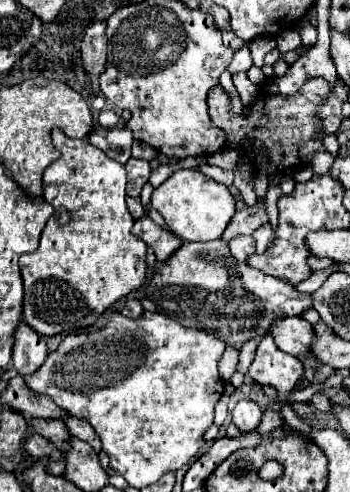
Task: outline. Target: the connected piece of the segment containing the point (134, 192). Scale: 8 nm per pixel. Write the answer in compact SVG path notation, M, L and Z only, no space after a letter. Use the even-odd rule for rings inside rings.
M129 158L125 168L127 168L127 196L139 196L143 184L149 180L151 174L149 160Z

